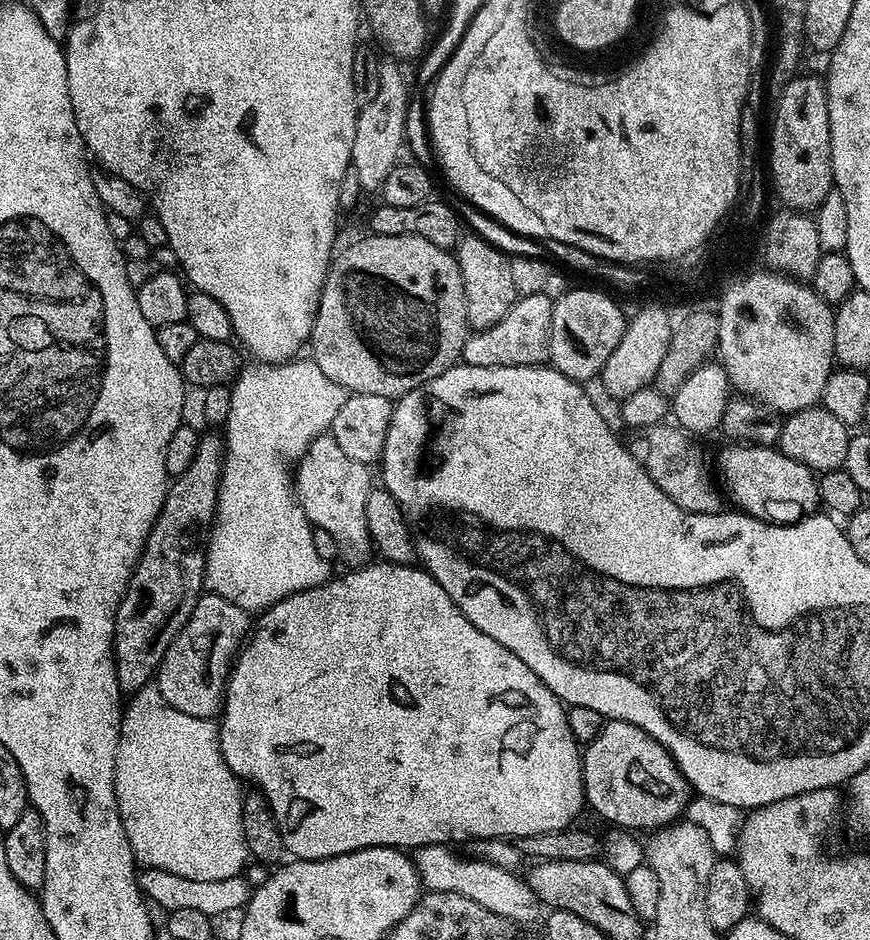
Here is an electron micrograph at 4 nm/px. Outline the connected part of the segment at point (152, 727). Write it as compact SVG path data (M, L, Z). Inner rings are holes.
M150 683L145 688L140 689L131 697L131 700L132 702L129 706L127 703L120 717L120 741L116 755L116 801L120 806L120 817L137 861L145 869L157 868L158 870L169 871L170 874L193 879L194 882L215 882L219 879L240 876L250 860L246 834L242 824L246 792L245 789L240 789L242 787L240 777L233 774L230 766L224 761L224 755L220 749L220 730L217 721L212 718L194 718L190 714L182 714L182 710L174 710L174 706L170 706L170 702L166 702L166 698L162 698L162 694L156 689L155 683Z

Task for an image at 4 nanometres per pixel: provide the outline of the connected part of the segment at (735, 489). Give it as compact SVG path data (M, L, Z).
M732 442L720 452L716 464L720 467L722 492L725 497L733 500L735 507L746 516L753 516L755 520L767 520L769 524L797 524L805 516L811 516L821 507L820 485L817 473L811 468L802 466L802 462L794 462L782 454L779 447L763 444L741 444Z

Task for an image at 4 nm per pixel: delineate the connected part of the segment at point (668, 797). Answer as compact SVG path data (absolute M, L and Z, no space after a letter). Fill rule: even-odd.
M608 720L598 735L593 740L587 741L586 747L582 752L582 763L584 766L584 799L587 807L589 809L592 807L602 819L609 820L612 824L617 824L620 830L630 830L626 828L656 828L655 830L660 830L673 822L679 821L685 815L690 799L689 782L680 772L680 767L676 765L676 760L672 757L672 754L661 746L653 736L646 734L646 730L642 730L625 720Z

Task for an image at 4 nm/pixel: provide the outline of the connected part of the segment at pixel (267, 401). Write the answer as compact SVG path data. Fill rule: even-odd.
M293 358L287 362L245 363L231 381L230 414L226 421L224 473L220 476L220 500L216 503L216 522L208 539L208 561L204 583L213 596L234 602L243 612L260 614L287 596L330 579L329 561L323 560L314 547L314 525L306 518L296 499L294 476L288 464L295 465L308 447L331 429L338 410L349 398L349 391L326 378L311 358Z

